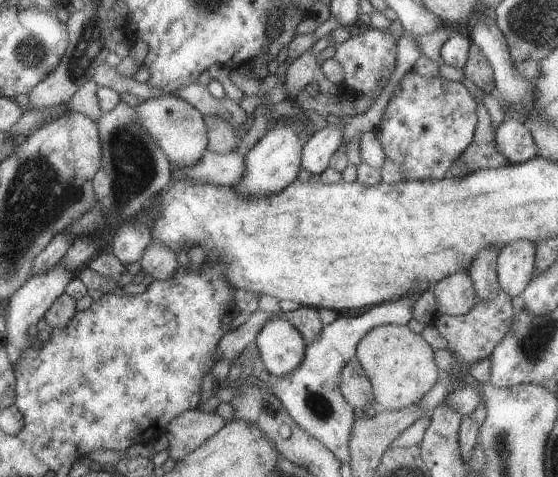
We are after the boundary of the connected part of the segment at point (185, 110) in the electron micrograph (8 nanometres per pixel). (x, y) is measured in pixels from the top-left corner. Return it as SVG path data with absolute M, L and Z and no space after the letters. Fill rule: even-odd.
M164 93L158 98L149 98L135 106L134 110L136 120L167 154L171 168L193 165L207 150L208 129L204 115L177 94Z

